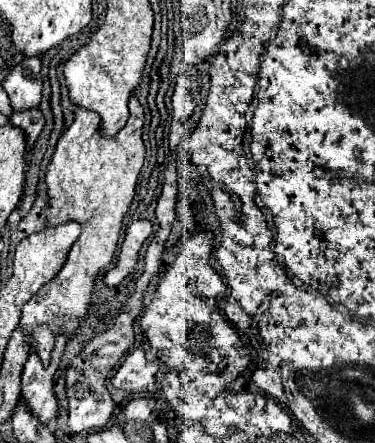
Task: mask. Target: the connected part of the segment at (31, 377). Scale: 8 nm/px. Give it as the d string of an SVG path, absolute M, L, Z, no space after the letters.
M58 336L48 368L42 366L36 354L28 356L28 362L24 364L22 398L26 402L28 412L36 416L42 424L48 424L58 414L58 404L52 390L52 378L54 378L54 372L58 370L64 346L66 346L66 338Z

